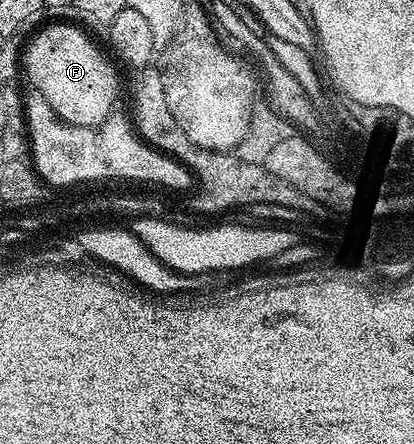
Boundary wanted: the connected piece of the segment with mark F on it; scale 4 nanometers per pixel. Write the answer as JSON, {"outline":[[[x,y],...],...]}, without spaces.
{"outline":[[[48,24],[42,25],[40,29],[36,31],[28,39],[27,45],[23,50],[23,74],[27,79],[29,77],[28,85],[32,87],[34,90],[38,90],[43,94],[44,99],[47,100],[48,104],[51,104],[51,108],[55,110],[61,119],[65,122],[69,122],[71,125],[77,126],[89,126],[89,127],[98,127],[108,118],[109,114],[115,110],[115,107],[118,105],[117,102],[117,70],[112,66],[111,63],[105,59],[105,54],[100,50],[99,47],[96,46],[95,43],[92,42],[91,39],[88,38],[87,35],[84,34],[83,31],[80,30],[82,27],[80,25],[77,26],[47,26]]]}

